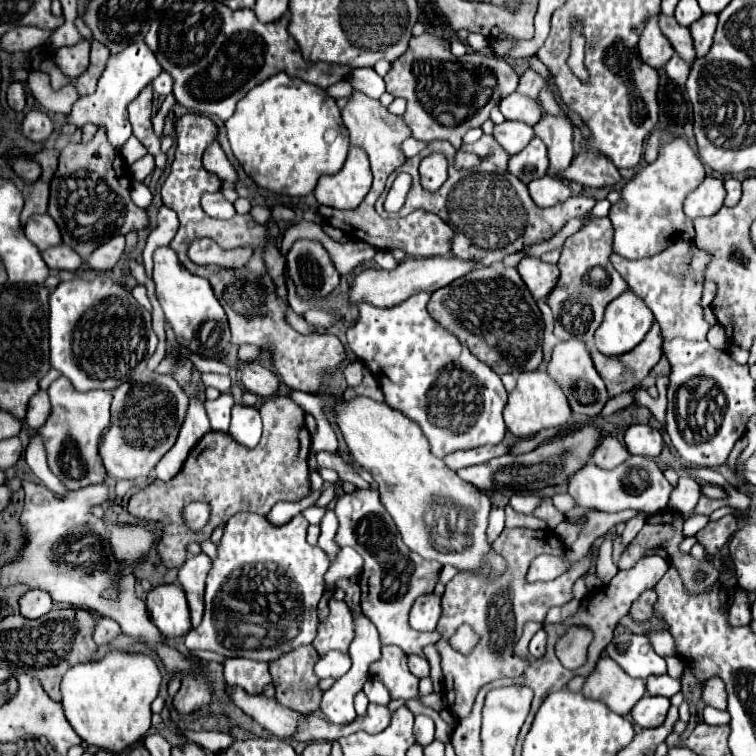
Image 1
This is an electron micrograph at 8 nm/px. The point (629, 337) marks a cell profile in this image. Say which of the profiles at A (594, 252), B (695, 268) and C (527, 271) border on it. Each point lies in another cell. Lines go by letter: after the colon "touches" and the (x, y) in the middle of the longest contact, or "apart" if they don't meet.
A: touches (604, 312)
B: touches (643, 303)
C: apart

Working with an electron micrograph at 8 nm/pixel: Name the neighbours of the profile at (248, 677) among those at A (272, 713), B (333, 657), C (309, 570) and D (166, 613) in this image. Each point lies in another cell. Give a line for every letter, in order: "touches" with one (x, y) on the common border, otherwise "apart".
A: touches (244, 690)
B: apart
C: touches (248, 658)
D: apart

